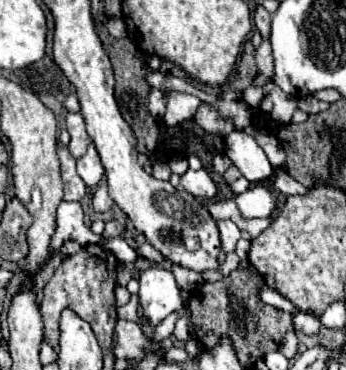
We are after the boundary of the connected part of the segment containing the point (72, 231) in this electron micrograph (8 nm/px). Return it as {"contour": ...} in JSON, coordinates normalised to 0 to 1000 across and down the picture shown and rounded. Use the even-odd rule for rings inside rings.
{"contour":[[[173,546],[168,578],[162,578],[162,627],[145,649],[139,703],[162,692],[162,681],[179,670],[185,649],[220,649],[237,665],[289,659],[289,649],[295,649],[289,632],[272,632],[243,605],[243,578],[237,578],[231,546]]]}

